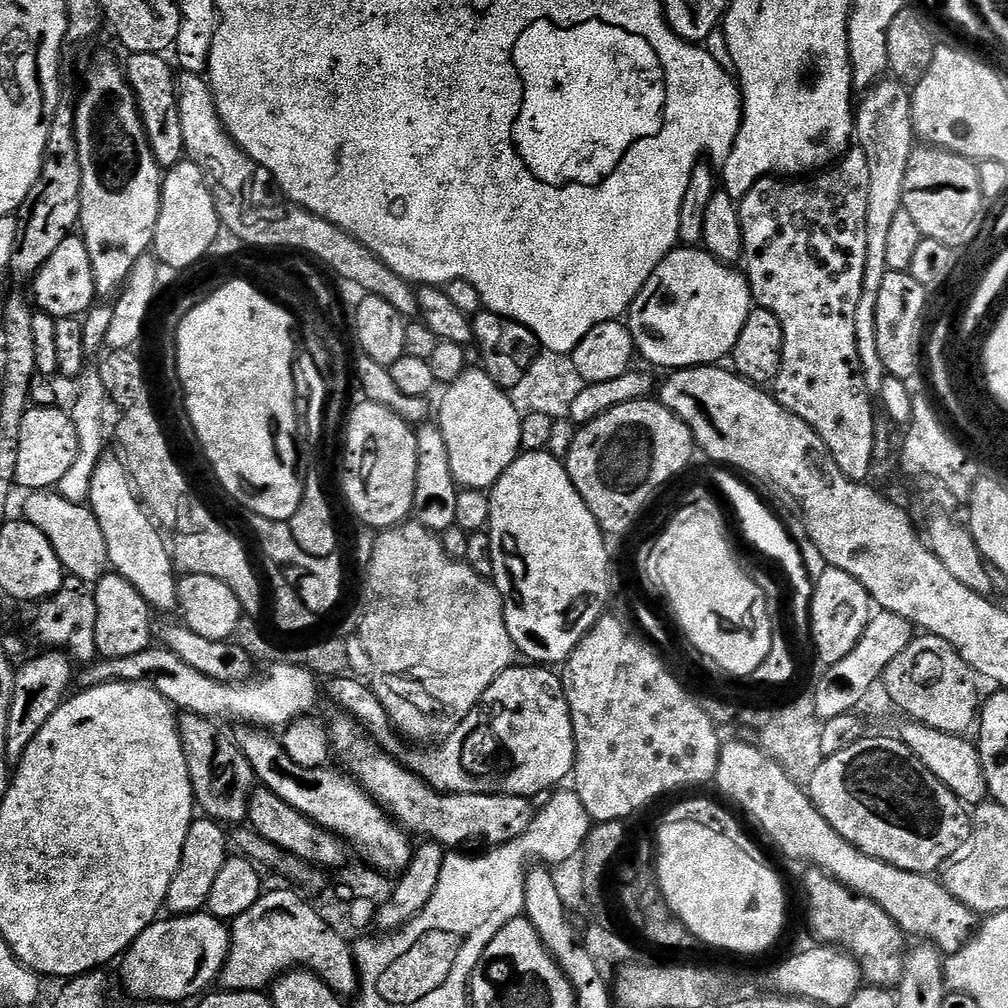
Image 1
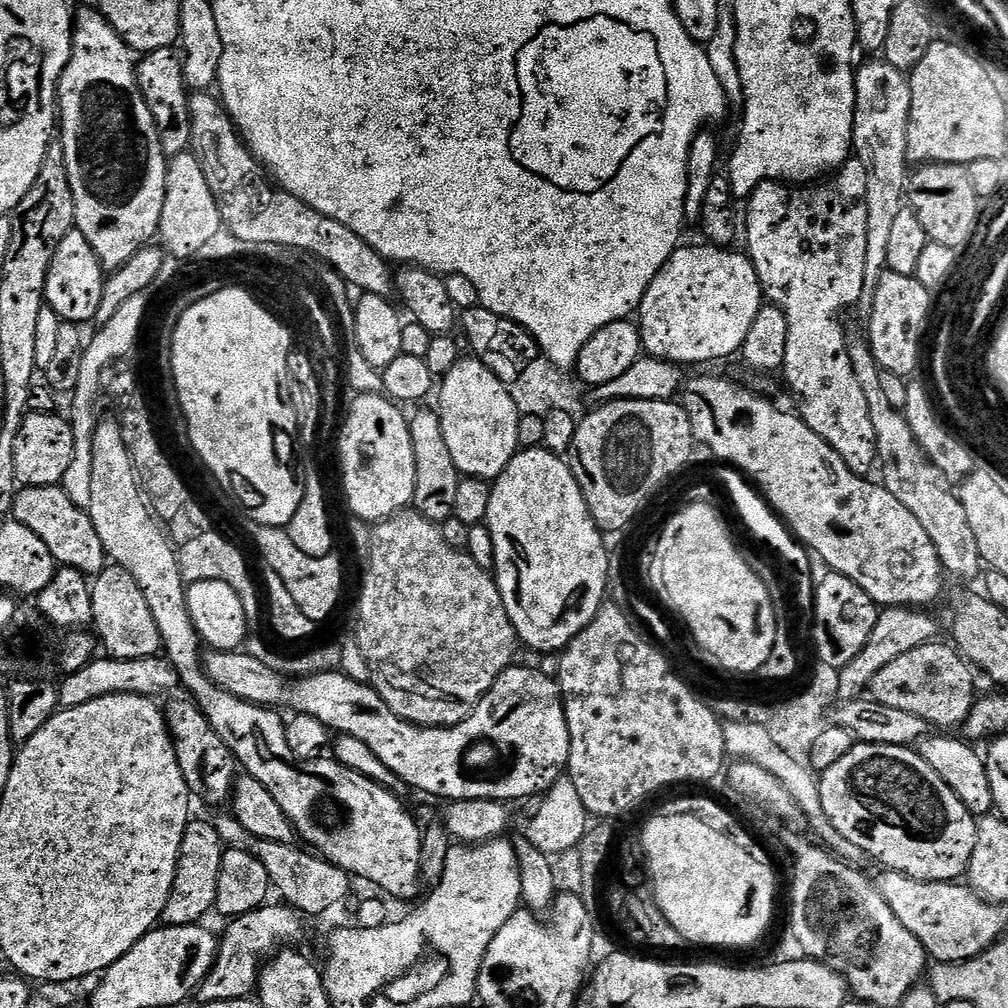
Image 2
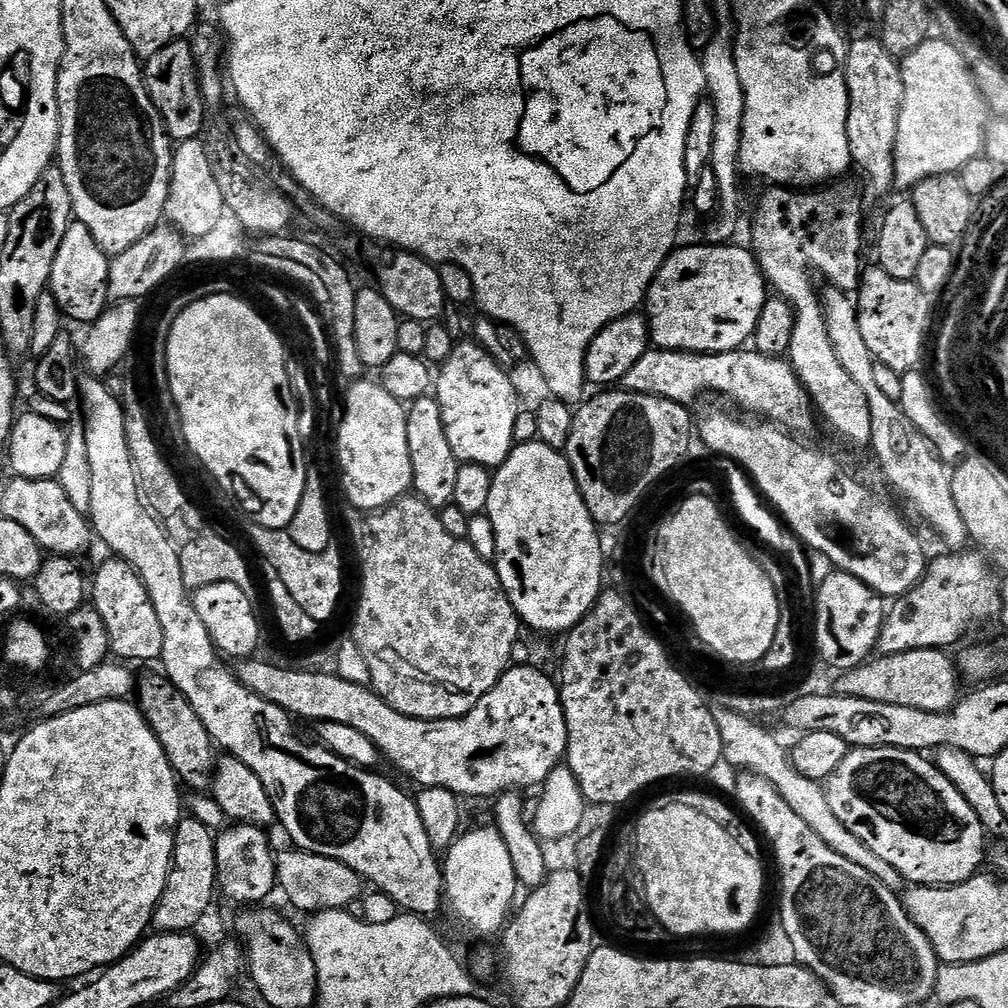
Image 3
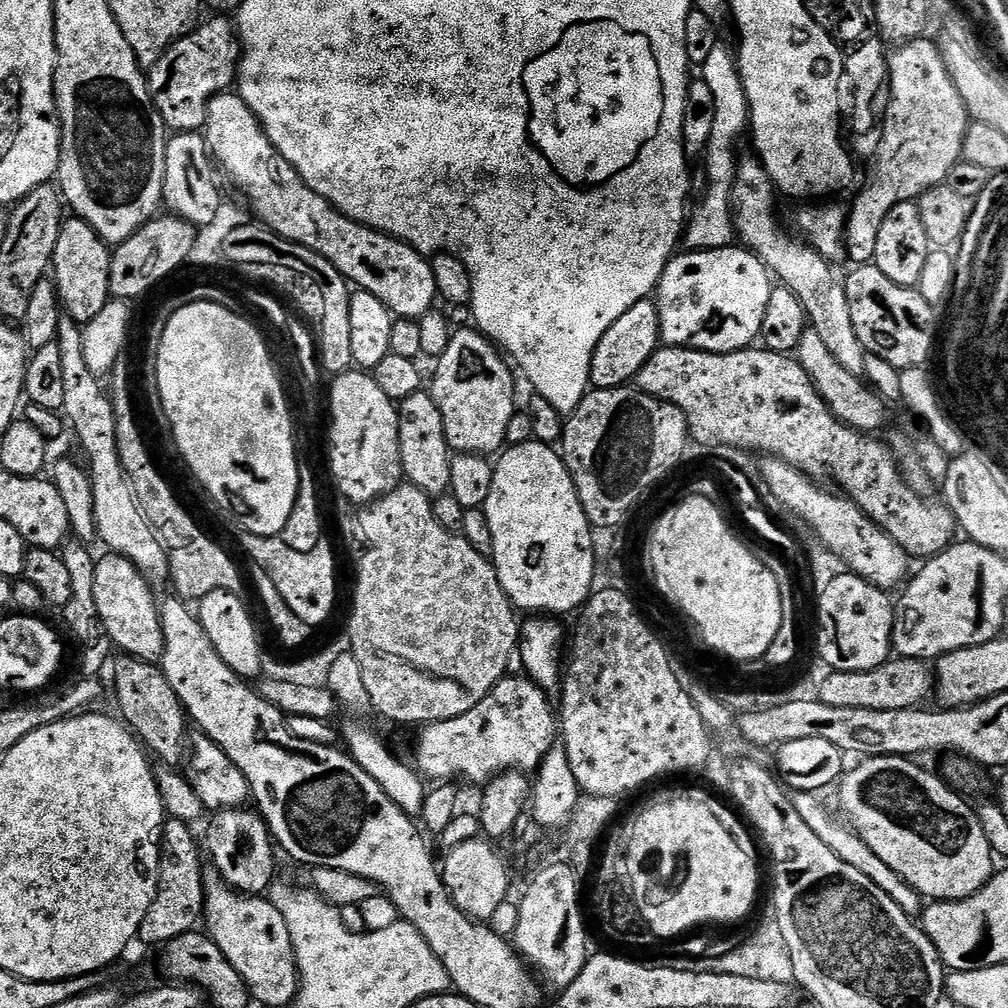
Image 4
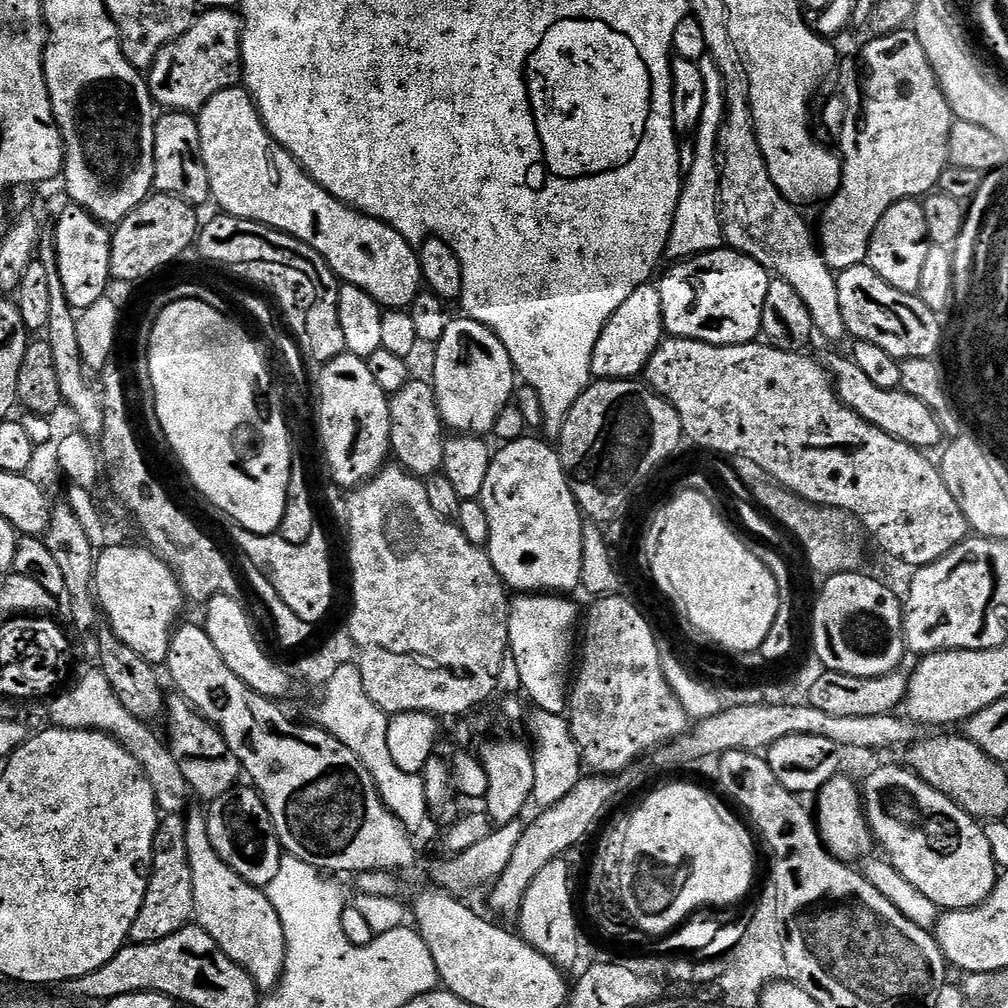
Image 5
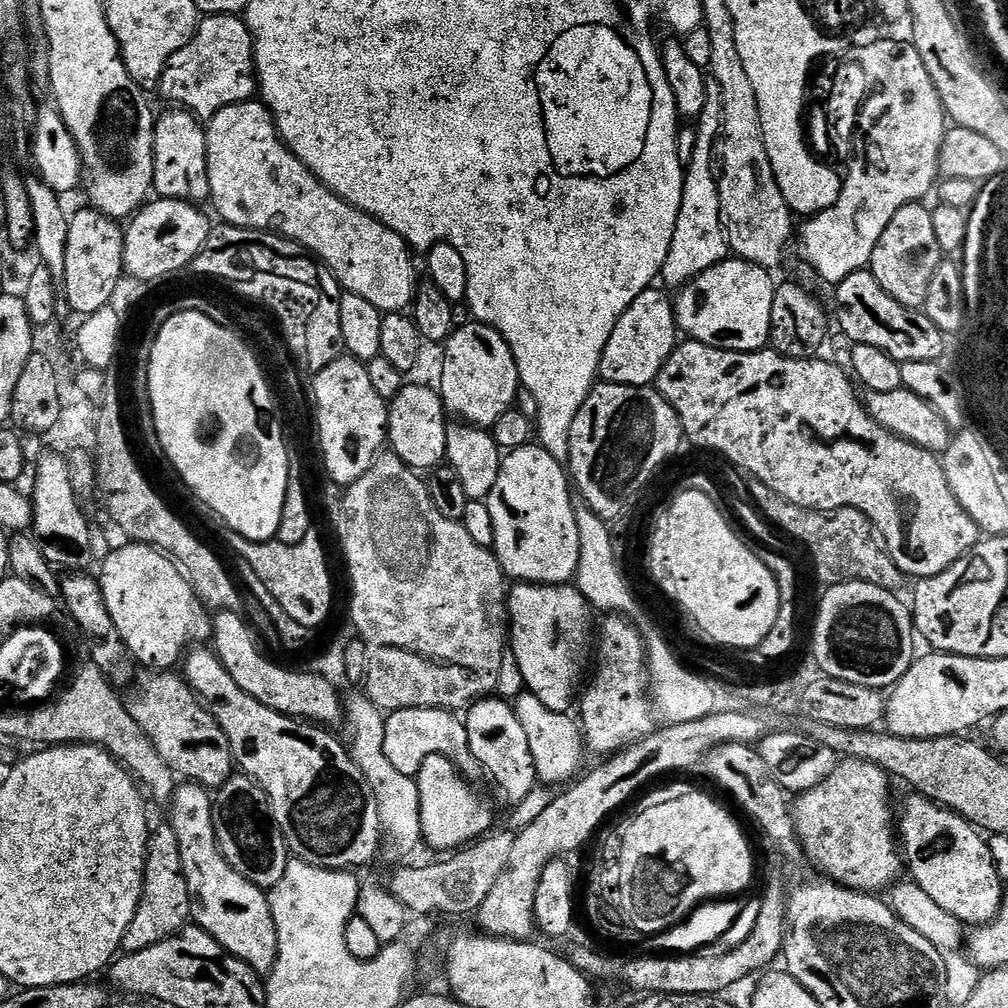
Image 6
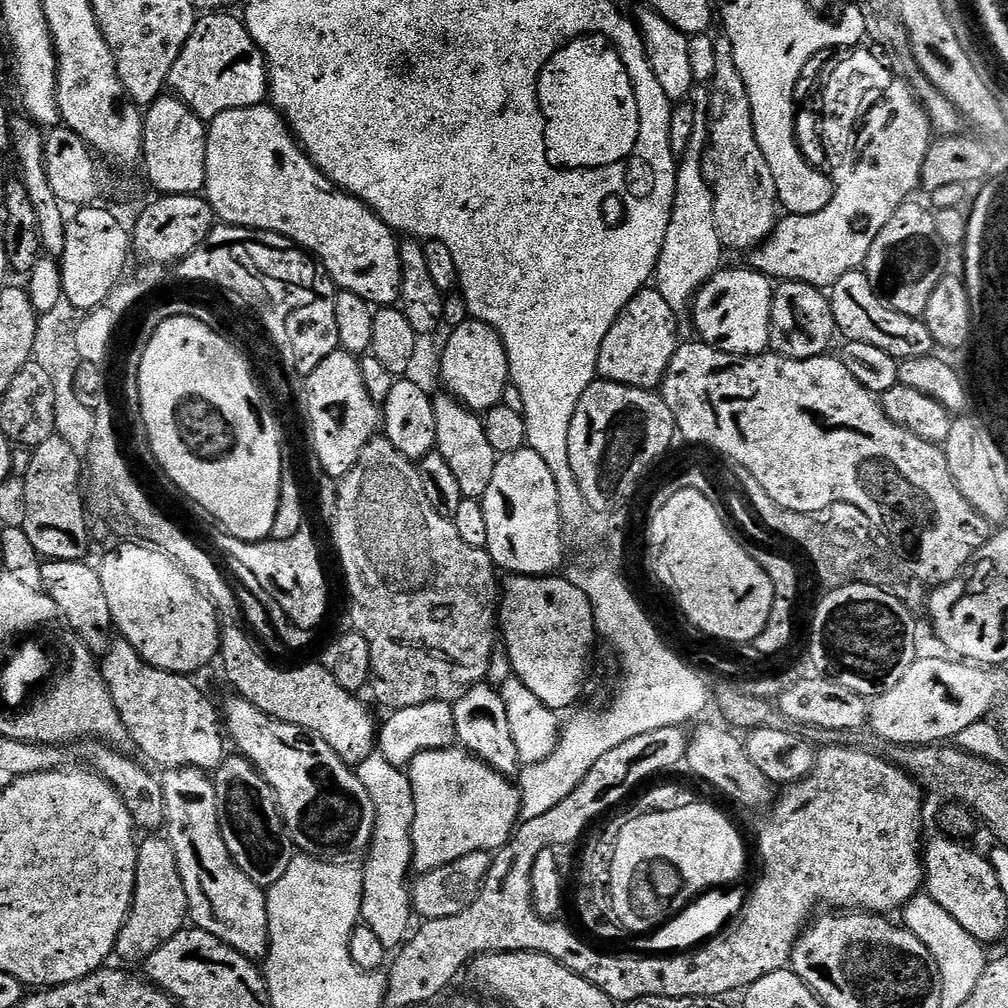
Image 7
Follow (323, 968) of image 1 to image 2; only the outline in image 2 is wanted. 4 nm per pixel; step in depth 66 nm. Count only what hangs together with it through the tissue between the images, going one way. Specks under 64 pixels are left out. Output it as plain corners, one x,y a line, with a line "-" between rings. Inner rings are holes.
284,902
265,903
253,912
227,921
228,929
219,937
216,961
199,986
198,997
201,1005
210,1002
230,1002
249,999
257,991
260,982
260,969
266,961
275,956
282,948
295,945
296,939
304,932
302,916

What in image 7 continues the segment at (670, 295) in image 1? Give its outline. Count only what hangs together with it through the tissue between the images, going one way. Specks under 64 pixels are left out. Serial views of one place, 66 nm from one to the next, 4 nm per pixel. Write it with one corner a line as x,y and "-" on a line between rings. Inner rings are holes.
725,267
710,277
695,296
691,306
695,335
703,343
735,356
758,356
767,353
773,291
773,281
751,267

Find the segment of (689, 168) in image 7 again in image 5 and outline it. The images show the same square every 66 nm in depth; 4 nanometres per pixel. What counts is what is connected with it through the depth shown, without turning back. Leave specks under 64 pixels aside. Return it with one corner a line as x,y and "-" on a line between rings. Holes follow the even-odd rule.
705,57
699,65
703,82
706,83
706,109
694,136
694,167
685,175
681,185
678,210
675,211
675,222
665,252
665,257
672,262
681,262
702,253
716,251
723,247
725,241
720,220
719,139
727,113
727,92
721,70
711,57

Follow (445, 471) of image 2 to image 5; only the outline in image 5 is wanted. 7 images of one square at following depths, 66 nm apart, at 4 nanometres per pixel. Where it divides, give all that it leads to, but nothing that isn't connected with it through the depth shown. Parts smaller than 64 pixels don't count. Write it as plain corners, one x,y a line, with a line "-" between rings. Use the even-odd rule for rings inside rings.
409,379
408,384
398,390
388,401
390,406
390,438
392,439
393,457
397,456
399,467
405,472
411,472
412,475
421,478
429,478
437,475
444,466
444,442
446,439
446,425
440,419
438,402
436,401
436,390
427,379
416,380

